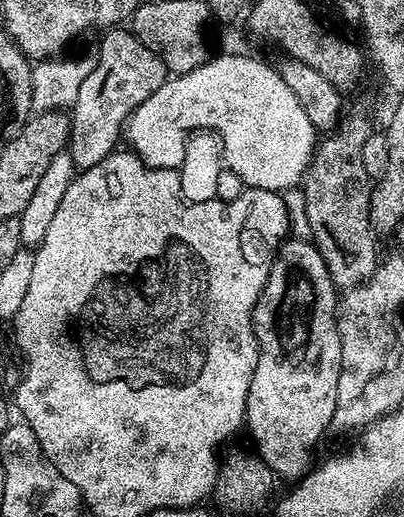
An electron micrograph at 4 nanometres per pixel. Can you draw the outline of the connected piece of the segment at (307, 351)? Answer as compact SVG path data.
M288 238L269 270L269 278L251 312L255 337L259 343L257 370L247 399L246 431L251 431L254 451L276 477L290 482L307 475L312 467L311 451L331 428L333 410L337 410L337 378L341 374L341 338L338 337L337 287L321 258L318 248L307 238Z

